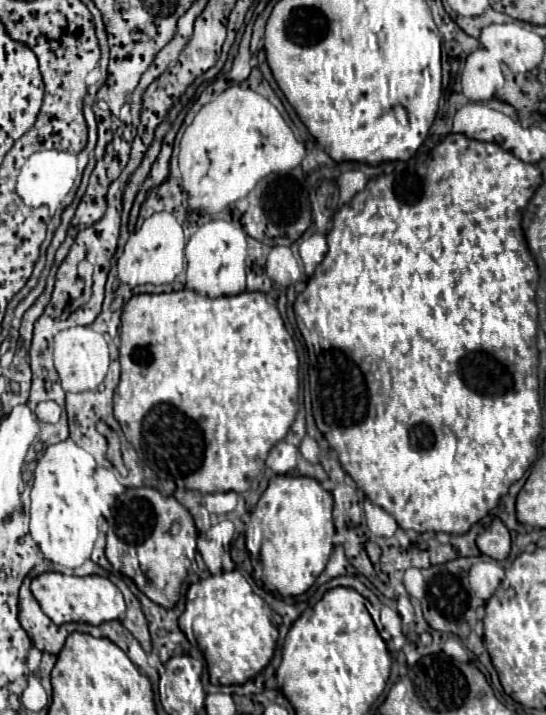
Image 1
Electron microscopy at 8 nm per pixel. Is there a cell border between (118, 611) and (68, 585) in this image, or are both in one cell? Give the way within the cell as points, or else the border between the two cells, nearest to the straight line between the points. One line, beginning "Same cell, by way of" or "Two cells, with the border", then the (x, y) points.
Same cell, by way of (116, 611), (103, 591)

